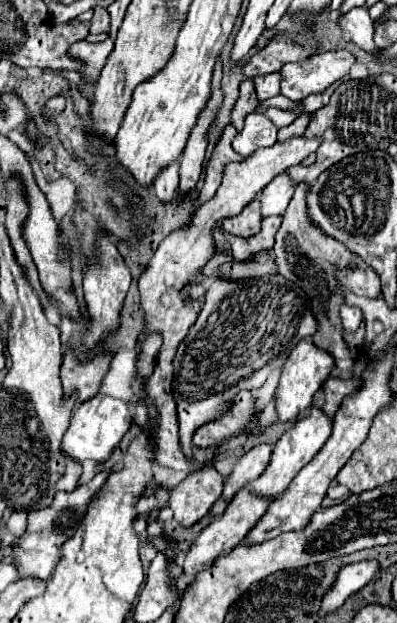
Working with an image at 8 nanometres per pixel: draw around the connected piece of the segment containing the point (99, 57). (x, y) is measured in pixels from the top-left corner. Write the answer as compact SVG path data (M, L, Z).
M107 39L103 43L87 43L87 41L81 41L77 43L73 49L71 49L71 55L81 59L85 63L85 69L83 69L83 91L87 97L93 97L93 85L97 79L99 79L99 73L101 73L101 67L105 65L107 57L111 55L115 43L113 39Z

